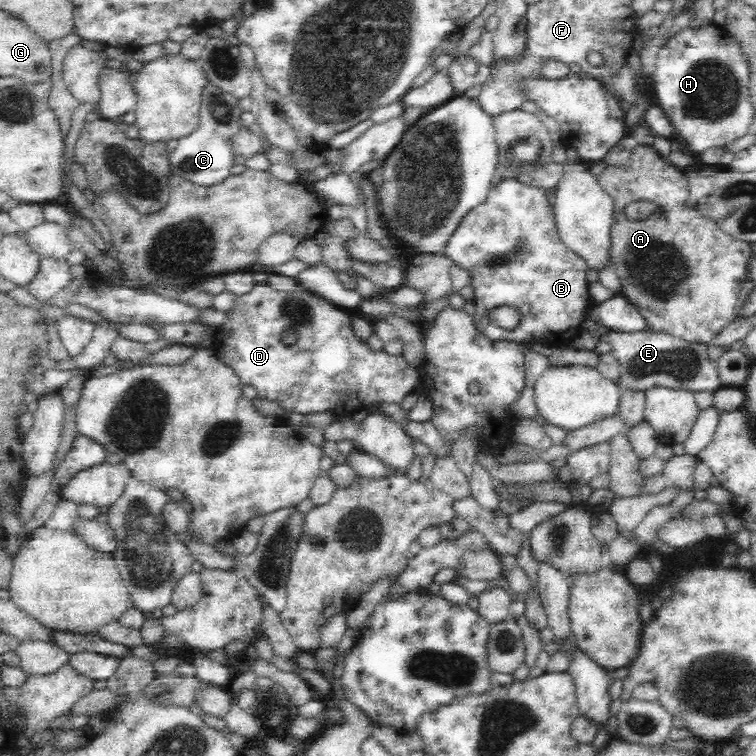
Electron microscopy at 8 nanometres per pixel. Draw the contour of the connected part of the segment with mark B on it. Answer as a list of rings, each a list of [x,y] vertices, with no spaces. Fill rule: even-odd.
[[[516,178],[502,179],[496,186],[489,190],[487,199],[480,205],[470,210],[468,214],[462,219],[462,222],[458,225],[458,228],[454,231],[454,234],[450,237],[448,245],[443,250],[442,255],[446,260],[449,260],[452,265],[459,266],[462,270],[465,270],[470,275],[470,288],[474,291],[474,297],[472,302],[475,304],[476,313],[472,316],[474,325],[478,332],[483,336],[486,336],[489,340],[512,340],[518,343],[526,343],[534,340],[544,340],[544,342],[550,347],[562,346],[566,342],[570,342],[570,339],[576,337],[582,331],[582,324],[589,318],[589,313],[597,304],[590,297],[590,290],[588,289],[589,281],[586,279],[586,273],[588,272],[588,263],[586,259],[582,258],[582,255],[568,249],[568,247],[560,239],[557,226],[555,225],[555,214],[552,204],[548,201],[545,193],[539,188],[529,182],[522,183]],[[498,306],[511,306],[518,315],[518,322],[514,324],[514,328],[500,328],[494,326],[494,324],[488,322],[488,312]]]

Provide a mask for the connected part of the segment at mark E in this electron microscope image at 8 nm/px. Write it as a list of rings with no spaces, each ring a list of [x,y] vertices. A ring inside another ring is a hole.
[[[649,329],[636,332],[610,330],[606,334],[610,353],[618,361],[619,371],[616,385],[620,394],[646,393],[655,387],[700,392],[716,390],[722,384],[716,375],[716,364],[707,356],[707,344],[687,342],[664,332]]]

